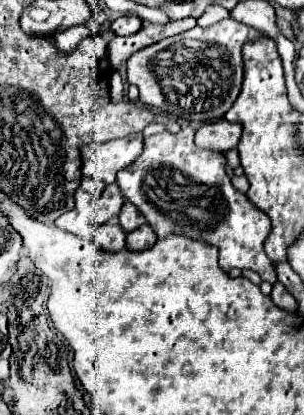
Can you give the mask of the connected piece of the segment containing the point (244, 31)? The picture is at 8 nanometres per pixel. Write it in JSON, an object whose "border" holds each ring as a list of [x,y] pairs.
{"border":[[[227,17],[213,27],[193,27],[185,33],[167,37],[157,45],[149,45],[133,53],[127,61],[127,79],[139,87],[141,103],[157,109],[167,109],[177,119],[213,121],[225,117],[235,103],[241,81],[243,61],[241,49],[247,41],[259,39],[263,33]]]}

